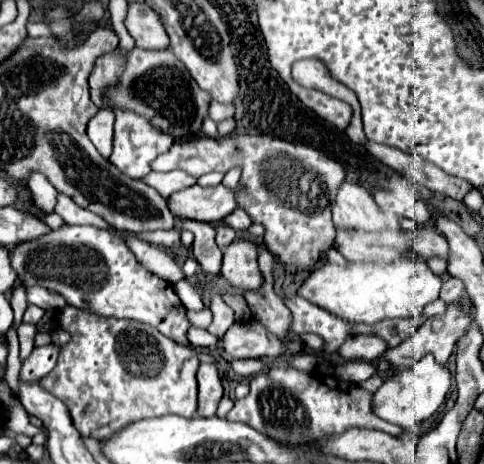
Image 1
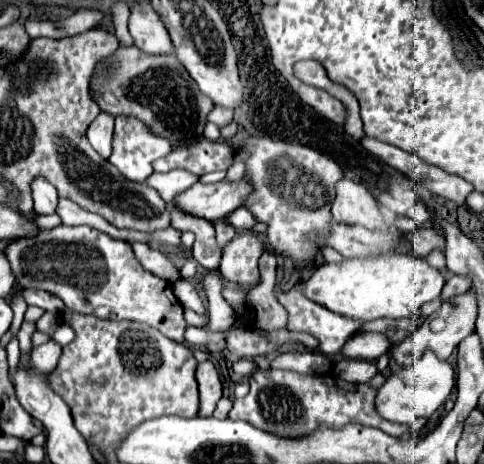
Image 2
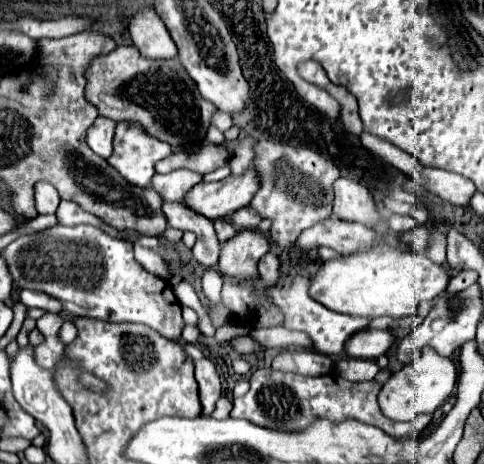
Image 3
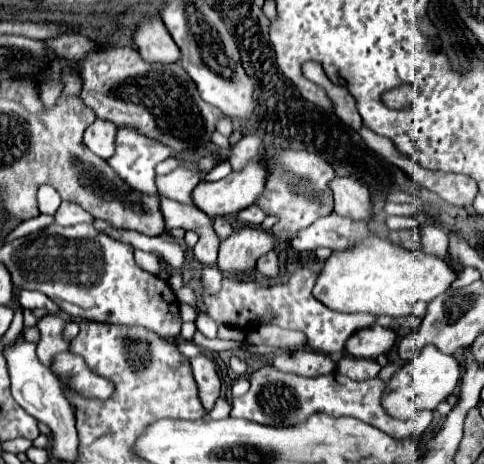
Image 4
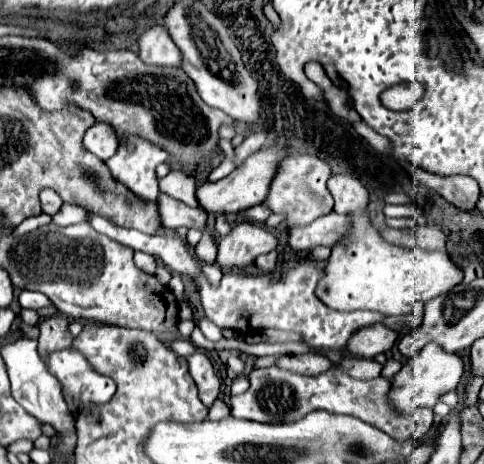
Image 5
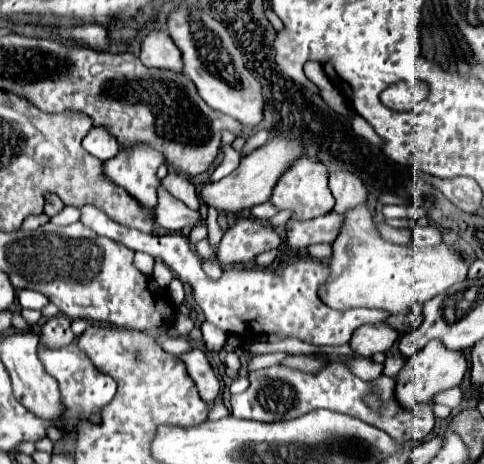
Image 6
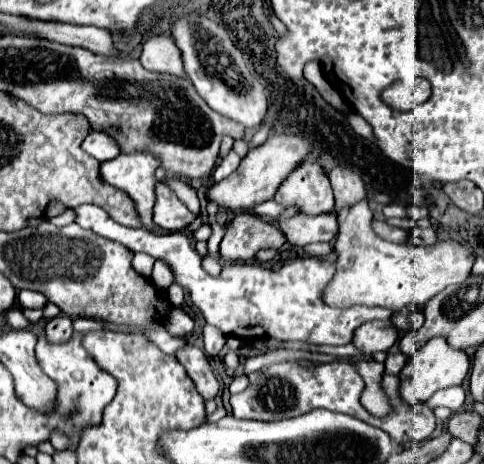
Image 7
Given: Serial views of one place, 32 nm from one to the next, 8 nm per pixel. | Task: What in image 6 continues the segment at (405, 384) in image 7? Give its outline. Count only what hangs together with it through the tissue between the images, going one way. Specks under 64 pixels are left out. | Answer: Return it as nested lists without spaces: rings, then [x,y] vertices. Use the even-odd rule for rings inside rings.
[[[430,340],[414,358],[408,358],[404,368],[398,372],[396,386],[394,386],[396,402],[406,410],[414,410],[420,404],[432,406],[434,396],[438,392],[450,390],[462,382],[466,368],[468,368],[468,364],[466,364],[466,358],[462,352],[448,352],[448,348],[444,348],[444,344],[440,344],[438,340]]]

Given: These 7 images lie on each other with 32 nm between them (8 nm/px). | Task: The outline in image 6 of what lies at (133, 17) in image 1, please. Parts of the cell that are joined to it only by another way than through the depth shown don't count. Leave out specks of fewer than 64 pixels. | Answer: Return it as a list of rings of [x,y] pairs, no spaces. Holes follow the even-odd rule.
[[[152,30],[142,38],[140,60],[148,68],[168,68],[174,72],[182,70],[182,54],[166,34],[166,30]]]

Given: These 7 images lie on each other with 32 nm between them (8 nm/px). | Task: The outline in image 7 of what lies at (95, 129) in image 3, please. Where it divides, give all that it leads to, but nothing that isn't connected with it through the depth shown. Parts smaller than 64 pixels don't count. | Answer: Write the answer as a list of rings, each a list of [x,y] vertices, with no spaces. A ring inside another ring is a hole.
[[[98,130],[88,132],[88,136],[82,142],[82,148],[100,162],[112,160],[120,154],[120,148],[118,148],[116,140],[112,140],[112,136],[108,136],[106,132],[98,132]]]

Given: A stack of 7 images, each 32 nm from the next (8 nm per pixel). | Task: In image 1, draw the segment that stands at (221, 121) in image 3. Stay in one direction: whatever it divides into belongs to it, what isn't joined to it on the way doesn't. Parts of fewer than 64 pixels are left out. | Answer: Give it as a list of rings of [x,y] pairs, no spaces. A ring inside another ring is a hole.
[[[212,100],[208,114],[210,114],[210,118],[212,118],[214,122],[220,122],[220,120],[230,118],[230,116],[234,114],[234,104],[222,104],[222,102]]]

